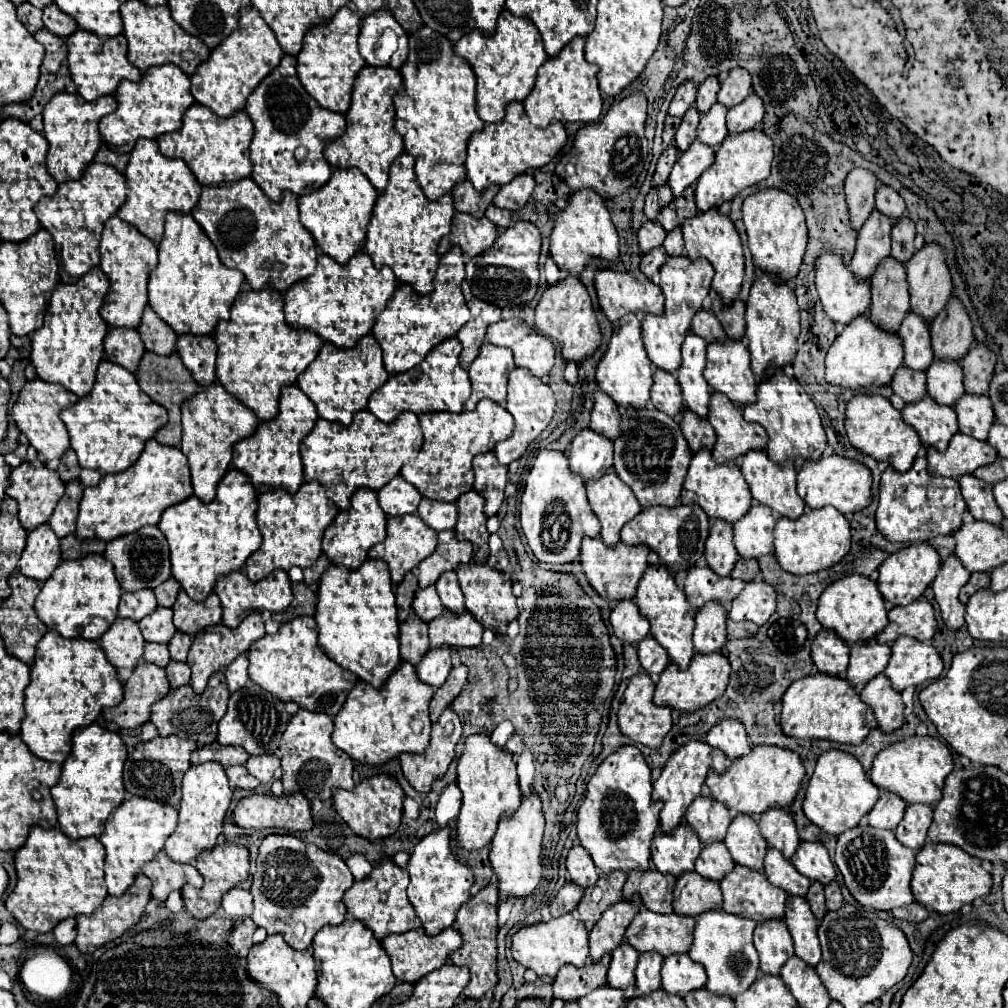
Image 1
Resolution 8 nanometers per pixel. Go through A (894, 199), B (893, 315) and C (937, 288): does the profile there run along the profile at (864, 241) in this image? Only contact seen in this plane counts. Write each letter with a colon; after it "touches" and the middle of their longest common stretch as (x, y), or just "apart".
A: touches (885, 214)
B: touches (878, 264)
C: apart

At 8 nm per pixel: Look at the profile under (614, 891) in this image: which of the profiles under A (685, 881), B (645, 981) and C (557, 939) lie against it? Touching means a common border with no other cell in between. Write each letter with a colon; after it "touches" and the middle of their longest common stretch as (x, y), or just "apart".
A: apart
B: apart
C: touches (584, 924)

